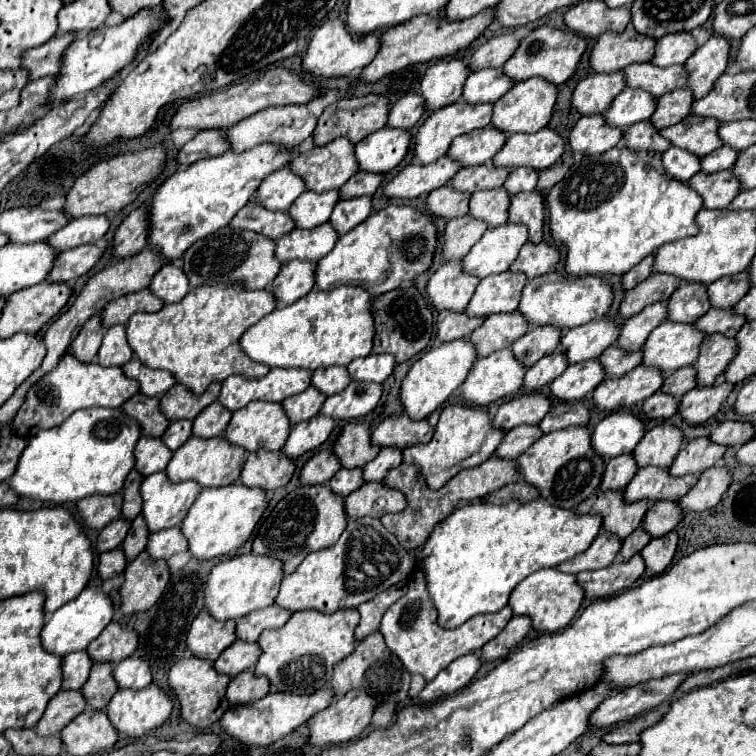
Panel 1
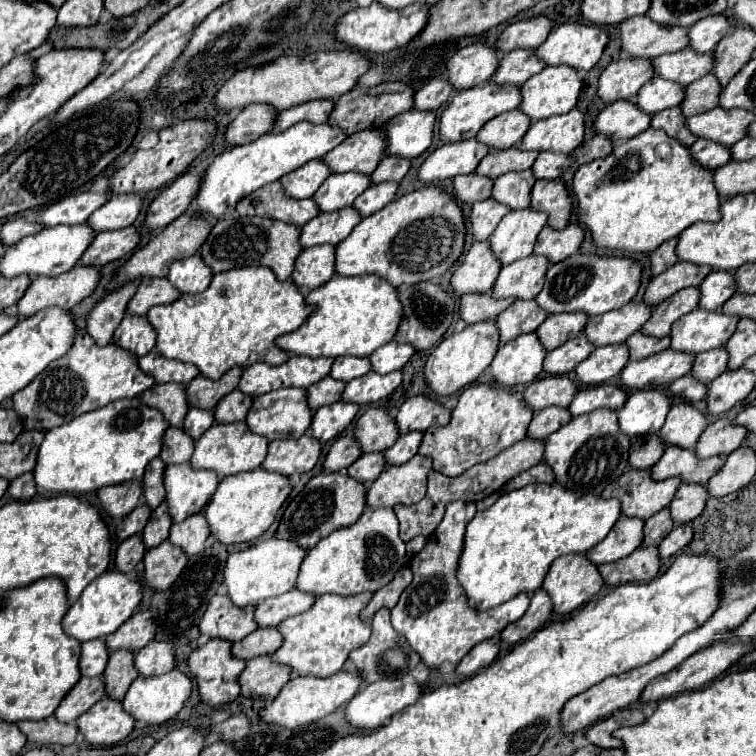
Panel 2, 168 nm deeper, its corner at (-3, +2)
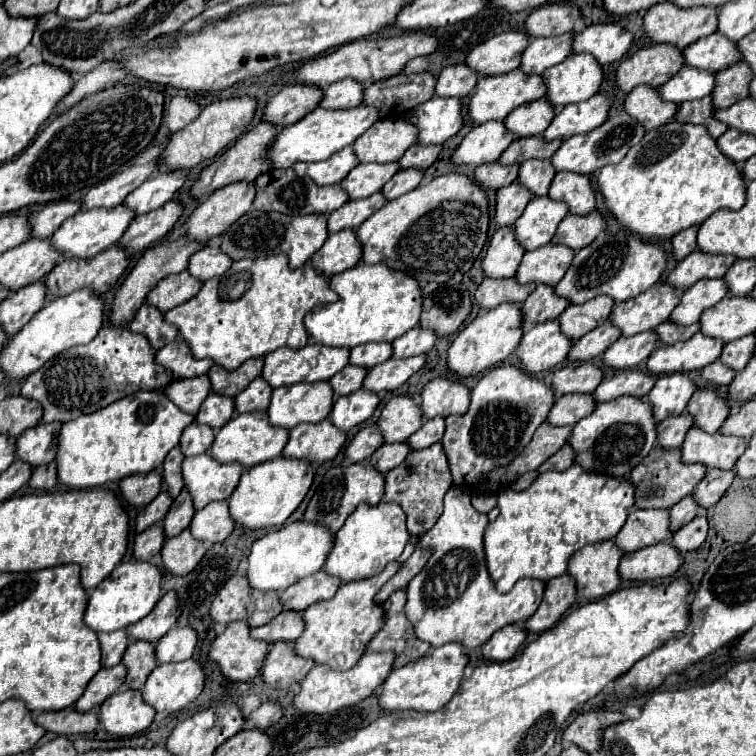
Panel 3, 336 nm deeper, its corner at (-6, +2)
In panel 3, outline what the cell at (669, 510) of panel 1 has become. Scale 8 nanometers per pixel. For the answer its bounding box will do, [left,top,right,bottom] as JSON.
[691,470,735,510]

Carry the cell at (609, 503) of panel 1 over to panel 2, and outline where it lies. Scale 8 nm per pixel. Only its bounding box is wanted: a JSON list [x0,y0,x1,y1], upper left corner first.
[602,468,680,520]

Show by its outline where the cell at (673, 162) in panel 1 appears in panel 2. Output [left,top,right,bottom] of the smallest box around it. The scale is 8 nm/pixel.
[690,138,730,170]

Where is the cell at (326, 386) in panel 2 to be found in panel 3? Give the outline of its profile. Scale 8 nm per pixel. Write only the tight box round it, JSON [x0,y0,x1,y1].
[329,366,367,398]

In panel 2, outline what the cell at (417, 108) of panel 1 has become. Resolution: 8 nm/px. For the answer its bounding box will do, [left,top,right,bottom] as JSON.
[414,78,454,110]

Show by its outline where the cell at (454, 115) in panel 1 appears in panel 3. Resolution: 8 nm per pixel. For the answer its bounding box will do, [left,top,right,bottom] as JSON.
[467,70,545,126]

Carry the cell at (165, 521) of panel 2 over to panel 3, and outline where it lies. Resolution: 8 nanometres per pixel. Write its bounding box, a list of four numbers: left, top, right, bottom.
[163,488,195,538]

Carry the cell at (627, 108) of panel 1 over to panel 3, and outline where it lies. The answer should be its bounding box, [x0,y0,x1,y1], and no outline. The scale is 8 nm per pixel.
[657,66,713,104]

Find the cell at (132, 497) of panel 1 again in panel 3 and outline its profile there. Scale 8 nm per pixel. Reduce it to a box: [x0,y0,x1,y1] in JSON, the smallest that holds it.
[161,446,183,498]

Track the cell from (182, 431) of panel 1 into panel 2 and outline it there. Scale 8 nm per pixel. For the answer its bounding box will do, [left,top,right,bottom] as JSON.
[184,408,214,438]

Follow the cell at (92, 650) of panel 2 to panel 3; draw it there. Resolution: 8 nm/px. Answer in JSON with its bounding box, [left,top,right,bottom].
[97,630,129,666]

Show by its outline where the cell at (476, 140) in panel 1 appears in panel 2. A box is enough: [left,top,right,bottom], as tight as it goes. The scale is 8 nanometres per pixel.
[476,108,530,150]

